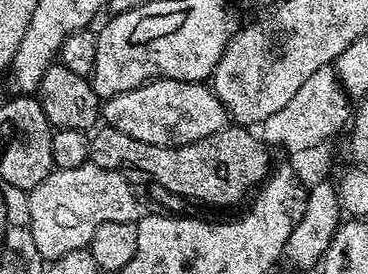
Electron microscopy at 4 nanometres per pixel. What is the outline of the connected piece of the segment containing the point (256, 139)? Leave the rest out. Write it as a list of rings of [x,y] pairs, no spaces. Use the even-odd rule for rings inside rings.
[[[103,125],[101,129],[90,139],[90,161],[124,175],[138,188],[144,188],[154,178],[154,182],[170,186],[174,200],[195,198],[206,206],[234,206],[237,202],[245,203],[248,195],[257,191],[272,174],[271,151],[266,142],[257,133],[250,134],[254,132],[245,126],[227,125],[225,130],[187,146],[144,144],[144,140],[132,140],[132,136],[124,136],[124,132],[111,126]]]

